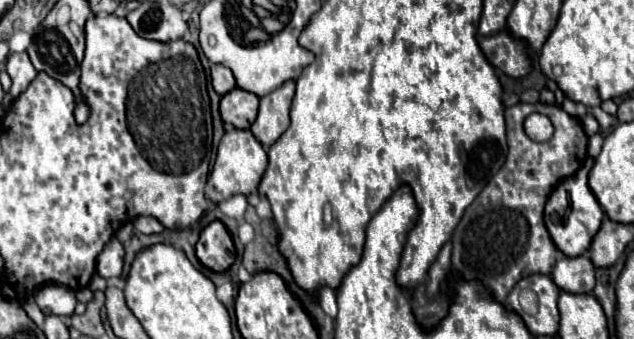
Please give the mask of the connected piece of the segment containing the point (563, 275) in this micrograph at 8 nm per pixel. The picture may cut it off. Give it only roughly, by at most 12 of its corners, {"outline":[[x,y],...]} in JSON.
{"outline":[[587,256],[557,260],[551,280],[569,294],[591,294]]}

